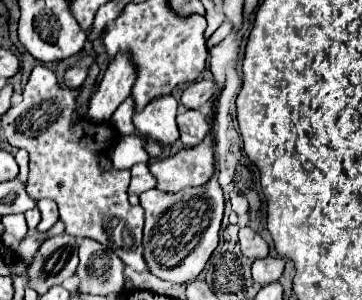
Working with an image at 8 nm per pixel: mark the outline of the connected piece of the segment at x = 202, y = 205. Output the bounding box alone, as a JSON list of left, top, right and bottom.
[140,160,224,282]

